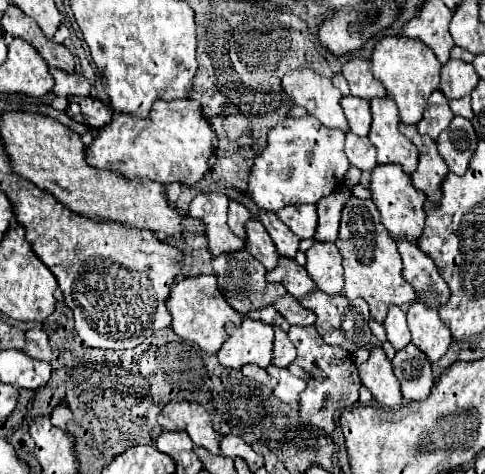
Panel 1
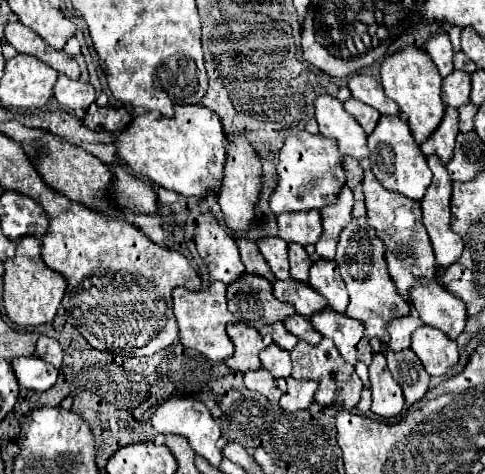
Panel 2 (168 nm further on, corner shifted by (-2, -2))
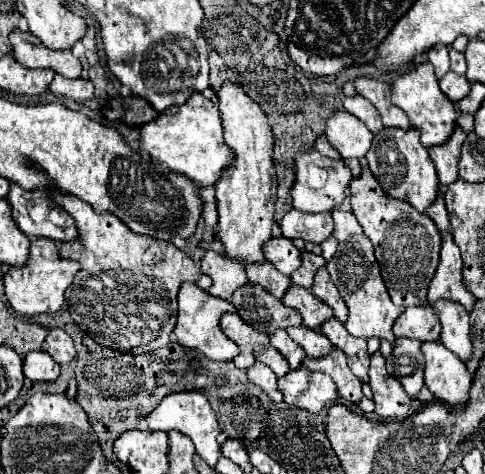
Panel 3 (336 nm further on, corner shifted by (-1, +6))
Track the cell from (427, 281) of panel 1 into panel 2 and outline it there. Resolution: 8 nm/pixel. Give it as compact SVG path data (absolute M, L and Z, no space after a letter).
M430 280L422 286L416 284L416 288L412 288L412 304L424 324L442 330L450 340L456 340L466 326L468 314L464 302L440 288L436 280Z

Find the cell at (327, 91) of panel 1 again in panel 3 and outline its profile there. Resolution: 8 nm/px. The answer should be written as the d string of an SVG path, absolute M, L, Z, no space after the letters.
M335 110L327 118L327 140L343 158L363 158L371 146L371 130L345 110Z

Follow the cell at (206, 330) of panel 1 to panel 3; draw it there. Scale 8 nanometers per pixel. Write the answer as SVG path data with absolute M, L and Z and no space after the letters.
M187 282L181 284L179 294L177 294L177 302L179 302L179 310L177 310L177 326L175 326L175 336L177 342L181 346L187 348L195 348L199 352L203 352L207 358L211 360L221 360L221 362L229 362L233 360L235 354L235 344L223 334L223 330L219 328L219 320L225 312L235 312L235 306L229 300L219 300L217 296L211 296L209 292L197 288L195 284Z

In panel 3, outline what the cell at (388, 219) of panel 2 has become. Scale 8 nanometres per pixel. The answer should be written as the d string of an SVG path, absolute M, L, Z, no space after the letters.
M363 168L363 172L351 180L351 210L357 216L363 232L375 246L375 256L381 266L383 282L389 290L393 304L397 306L423 306L427 304L427 288L439 264L441 236L433 220L425 214L415 212L405 200L395 200L379 188L379 182Z

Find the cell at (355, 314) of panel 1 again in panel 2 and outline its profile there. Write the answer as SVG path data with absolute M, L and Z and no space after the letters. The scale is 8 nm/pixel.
M320 312L320 316L312 316L312 326L322 336L328 336L334 340L338 352L346 362L356 366L358 362L364 362L370 366L372 362L372 350L368 340L364 340L364 324L356 324L356 320L332 312Z

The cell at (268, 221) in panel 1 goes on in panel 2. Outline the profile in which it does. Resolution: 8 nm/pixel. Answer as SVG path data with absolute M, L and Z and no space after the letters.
M290 244L288 254L290 254L290 274L292 274L292 278L298 280L298 282L308 282L308 270L312 266L312 260L306 254L306 250L300 248L300 244Z

